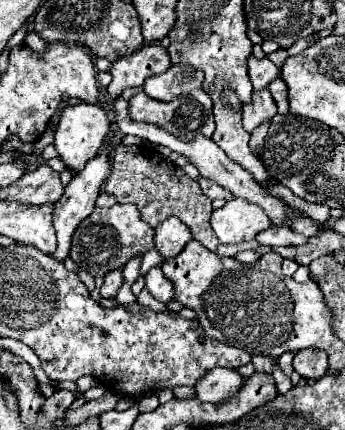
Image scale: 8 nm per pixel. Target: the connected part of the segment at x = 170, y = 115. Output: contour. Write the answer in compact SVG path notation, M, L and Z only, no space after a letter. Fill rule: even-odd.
M194 89L186 95L180 95L168 103L160 103L156 99L150 99L146 93L138 93L128 101L128 115L132 121L142 121L142 123L154 123L168 133L186 133L186 139L190 141L192 135L204 135L212 137L214 133L214 119L212 119L212 99L206 95L202 89Z

